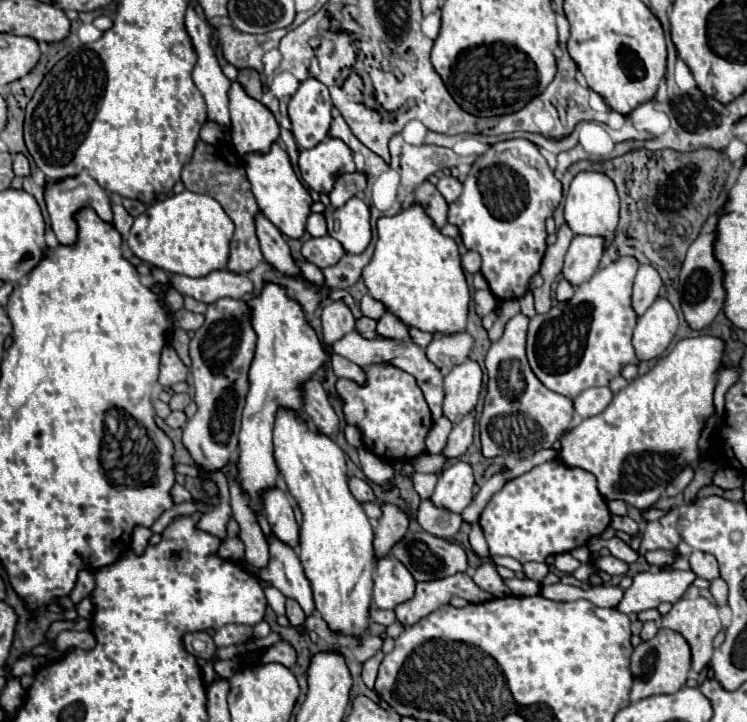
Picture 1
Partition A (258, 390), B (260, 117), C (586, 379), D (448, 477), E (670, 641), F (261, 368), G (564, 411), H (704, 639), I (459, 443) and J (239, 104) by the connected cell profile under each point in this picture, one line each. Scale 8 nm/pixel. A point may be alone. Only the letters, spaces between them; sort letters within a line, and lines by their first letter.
A F
B J
C
D
E
G
H
I

